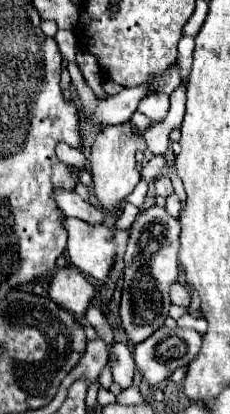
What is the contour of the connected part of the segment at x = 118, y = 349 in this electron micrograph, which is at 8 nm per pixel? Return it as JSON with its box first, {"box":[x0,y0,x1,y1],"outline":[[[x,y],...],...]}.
{"box":[110,343,136,389],"outline":[[[114,343],[110,361],[112,361],[114,383],[118,383],[122,389],[128,389],[132,385],[132,377],[134,377],[134,369],[136,369],[130,349],[124,343]]]}

